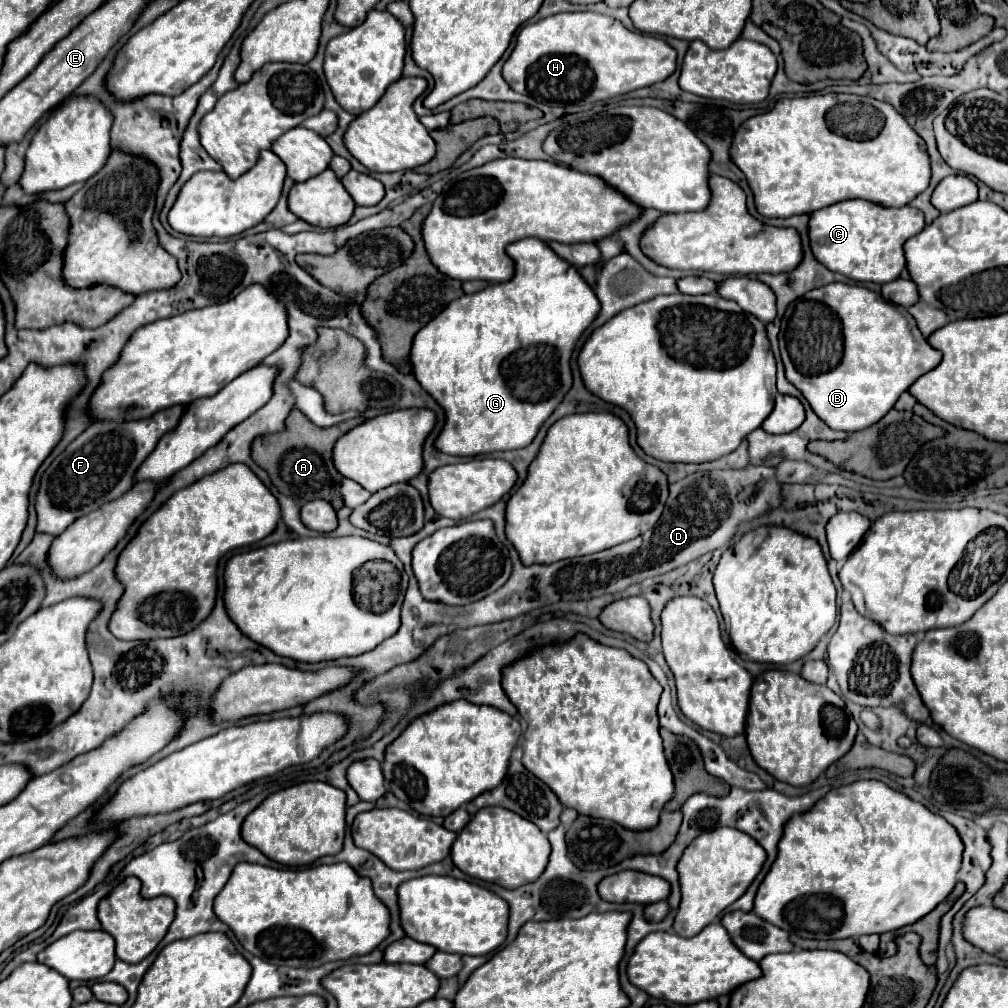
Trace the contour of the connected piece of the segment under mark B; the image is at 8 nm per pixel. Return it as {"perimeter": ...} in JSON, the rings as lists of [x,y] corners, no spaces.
{"perimeter":[[[836,282],[808,292],[802,298],[802,308],[796,312],[788,330],[788,352],[782,354],[786,378],[804,394],[812,410],[832,430],[858,432],[876,424],[888,414],[888,410],[894,408],[902,392],[906,392],[922,374],[936,368],[942,360],[942,352],[934,350],[922,332],[918,332],[916,320],[910,312],[906,312],[906,308],[884,302],[876,296],[876,292],[862,286]]]}

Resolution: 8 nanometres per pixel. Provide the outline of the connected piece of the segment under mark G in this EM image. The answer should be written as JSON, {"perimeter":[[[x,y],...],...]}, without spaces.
{"perimeter":[[[524,238],[524,240],[510,244],[510,248],[506,248],[506,252],[516,262],[516,274],[510,282],[492,284],[492,286],[480,290],[478,294],[464,294],[462,298],[450,302],[450,308],[440,312],[434,320],[430,320],[430,324],[426,324],[418,332],[418,336],[414,336],[412,354],[410,354],[410,360],[414,366],[414,376],[422,384],[422,388],[428,394],[432,394],[432,398],[446,410],[446,426],[440,432],[440,436],[436,438],[436,448],[444,454],[480,456],[480,454],[490,454],[490,452],[500,452],[500,450],[526,448],[536,438],[536,434],[538,434],[540,426],[546,422],[546,418],[558,408],[558,404],[562,404],[566,392],[572,388],[570,356],[574,352],[578,338],[598,316],[600,304],[598,304],[598,296],[594,296],[594,290],[588,286],[588,282],[582,278],[582,274],[574,266],[570,266],[566,260],[562,260],[546,242],[542,242],[538,238]]]}

